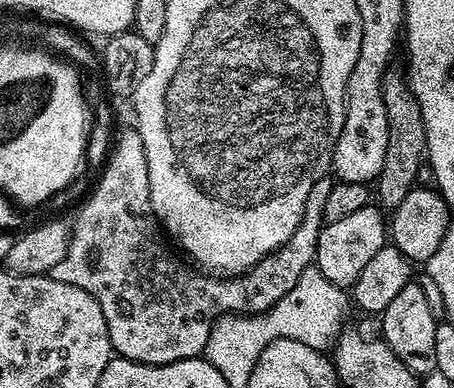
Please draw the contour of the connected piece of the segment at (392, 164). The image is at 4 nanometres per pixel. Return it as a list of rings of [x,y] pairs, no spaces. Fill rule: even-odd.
[[[385,72],[384,82],[380,84],[382,99],[386,107],[386,123],[388,124],[388,138],[386,139],[386,159],[384,169],[374,182],[374,193],[380,196],[379,204],[385,210],[391,211],[406,199],[411,189],[417,188],[416,176],[420,173],[420,164],[426,161],[426,127],[422,119],[420,105],[414,99],[412,89],[408,86],[408,78],[403,72]]]

